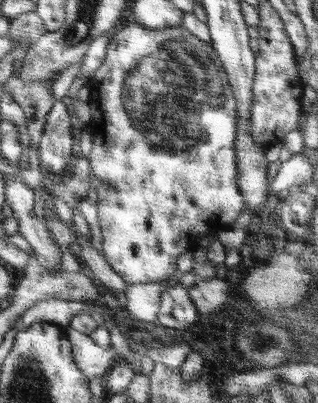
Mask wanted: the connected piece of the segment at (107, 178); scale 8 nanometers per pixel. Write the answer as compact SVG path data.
M134 23L129 24L122 31L112 33L113 37L107 49L107 56L88 83L90 97L87 103L92 115L91 122L87 126L93 136L93 148L87 159L91 174L105 183L105 187L103 185L97 187L97 214L103 235L103 258L127 285L153 283L169 277L175 272L177 259L181 253L196 249L203 237L215 238L219 231L229 229L241 214L245 198L239 192L239 184L237 184L237 154L235 154L238 133L237 110L235 101L229 99L218 56L213 47L205 41L199 40L187 29L182 26L146 29Z

